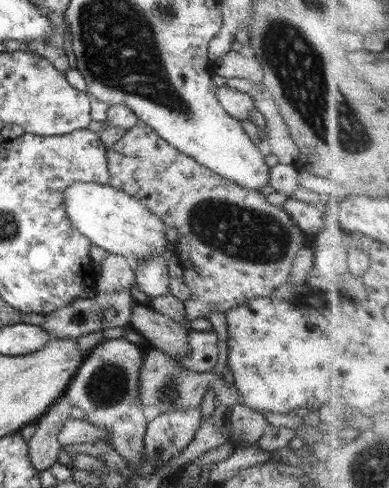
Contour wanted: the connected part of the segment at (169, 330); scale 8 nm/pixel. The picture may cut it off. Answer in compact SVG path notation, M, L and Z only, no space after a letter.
M136 302L132 307L129 327L144 338L145 344L161 349L170 357L182 356L190 349L188 334L191 330Z

